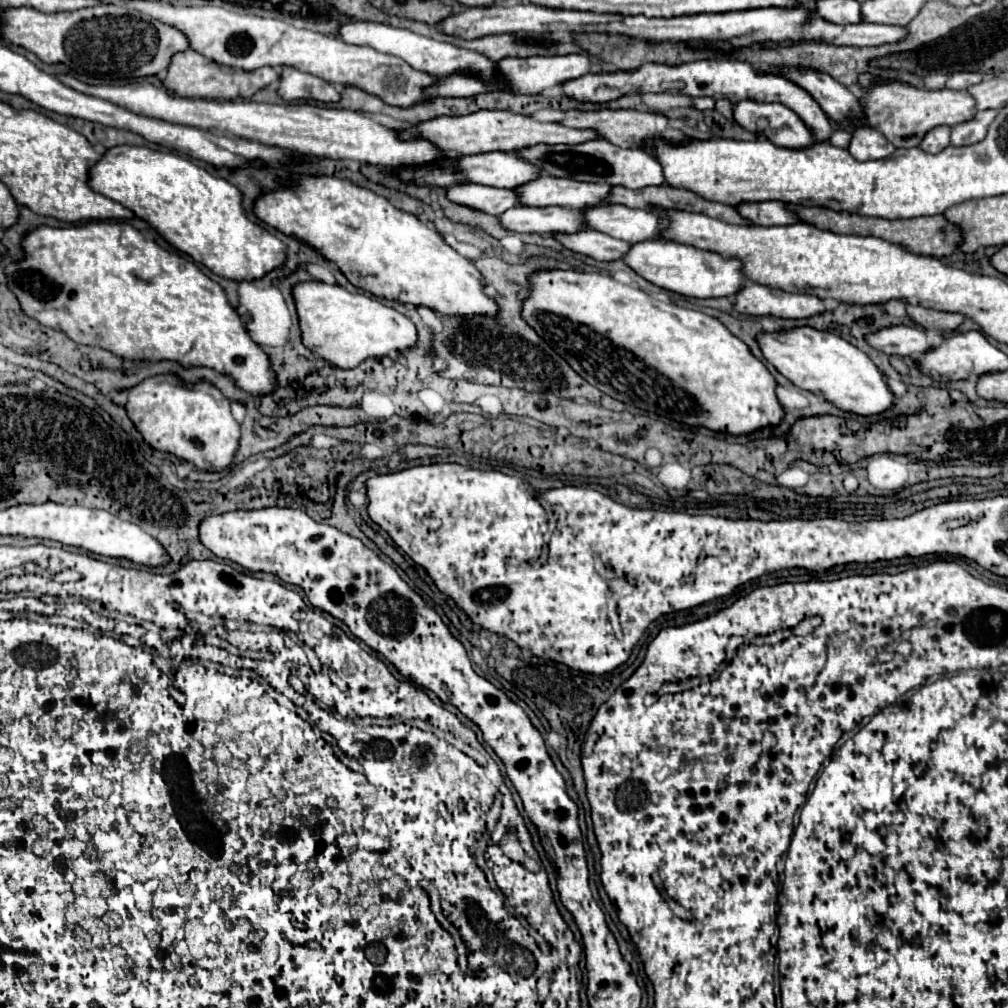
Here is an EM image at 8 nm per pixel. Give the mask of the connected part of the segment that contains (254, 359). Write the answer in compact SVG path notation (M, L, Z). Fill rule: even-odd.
M100 220L100 222L88 222L84 226L70 226L70 228L50 228L50 226L40 226L38 230L26 234L24 242L24 252L26 258L22 262L12 262L6 266L6 276L8 276L8 288L16 294L16 298L20 300L22 310L38 320L44 326L50 326L54 330L64 332L70 340L78 342L78 344L86 344L86 346L96 346L96 348L104 348L120 358L128 358L128 360L152 360L152 362L160 362L160 360L174 360L180 362L182 366L206 366L212 368L220 374L228 374L228 378L232 378L232 382L236 382L236 386L240 386L240 390L248 392L248 394L272 394L272 390L276 390L276 374L272 374L272 362L268 362L268 354L264 354L264 350L248 336L246 332L246 324L240 320L238 312L234 306L230 306L224 288L214 282L212 278L208 278L192 260L166 250L162 246L158 246L152 240L146 240L134 226L130 226L128 222L112 222L112 220Z

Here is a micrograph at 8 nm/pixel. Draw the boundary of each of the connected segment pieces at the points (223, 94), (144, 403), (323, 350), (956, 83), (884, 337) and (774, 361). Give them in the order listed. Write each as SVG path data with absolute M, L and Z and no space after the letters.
M186 50L180 54L172 56L172 62L168 66L168 72L162 80L164 88L172 90L174 94L182 98L210 98L210 100L248 100L252 94L256 94L260 88L278 82L280 78L280 68L272 66L262 66L256 70L238 70L230 66L218 66L210 60L206 60L202 54L196 54L194 50Z
M174 374L152 376L128 390L126 412L146 444L188 460L196 470L220 472L228 468L236 456L240 426L230 412L230 400L210 382L184 384Z
M304 282L294 288L294 300L300 316L300 330L304 346L308 346L312 352L322 356L326 362L338 366L338 368L356 368L366 358L382 360L392 354L402 354L418 344L418 330L410 318L396 312L394 308L382 304L376 298L364 296L364 294L352 294L342 286L330 286L324 282Z
M960 72L960 74L952 74L946 82L946 88L950 90L966 90L972 84L982 82L982 74L976 72Z
M912 326L882 328L876 334L868 334L866 342L876 350L898 356L918 356L930 348L926 332Z
M794 328L780 334L764 332L758 336L758 344L766 360L792 384L824 396L844 412L874 416L894 406L894 394L890 392L882 370L862 350L836 334L820 332L816 328Z

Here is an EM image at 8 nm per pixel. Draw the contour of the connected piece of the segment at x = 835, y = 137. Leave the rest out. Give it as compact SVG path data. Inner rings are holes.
M836 130L836 132L830 136L830 140L828 140L828 142L830 142L832 146L846 148L850 140L852 140L852 132L848 132L848 130Z

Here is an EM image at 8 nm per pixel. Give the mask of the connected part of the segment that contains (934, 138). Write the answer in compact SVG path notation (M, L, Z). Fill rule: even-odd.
M934 126L920 142L920 148L930 154L938 154L950 144L950 126Z

